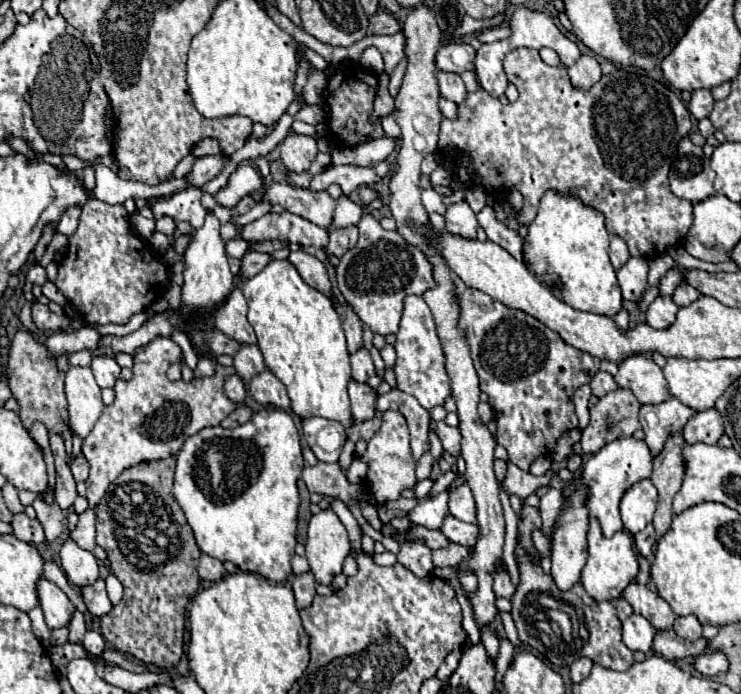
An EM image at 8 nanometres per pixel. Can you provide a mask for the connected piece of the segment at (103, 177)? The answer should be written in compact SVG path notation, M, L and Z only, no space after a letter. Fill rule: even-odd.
M94 166L96 170L96 188L92 192L94 198L108 202L108 204L122 204L126 198L150 198L150 196L164 196L172 192L180 192L186 188L186 178L170 180L158 186L146 186L144 182L126 182L118 178L110 168L106 166Z

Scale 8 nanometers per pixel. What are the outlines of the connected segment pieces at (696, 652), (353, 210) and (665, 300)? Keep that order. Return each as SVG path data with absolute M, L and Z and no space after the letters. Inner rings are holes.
M658 630L654 636L654 646L652 650L668 660L678 660L678 658L686 658L686 656L700 656L702 652L706 652L710 646L710 642L702 636L696 642L688 642L684 638L680 638L678 634L674 634L674 630Z
M332 184L328 188L328 192L338 200L338 208L336 208L336 214L334 214L334 222L332 222L332 226L328 230L344 228L344 226L350 226L350 224L358 224L362 216L372 214L374 210L380 210L382 208L382 200L380 198L372 200L372 204L368 204L368 206L354 204L352 200L348 200L348 196L340 190L338 184Z
M658 296L646 310L646 322L656 330L666 330L676 320L680 306L672 300L672 296Z

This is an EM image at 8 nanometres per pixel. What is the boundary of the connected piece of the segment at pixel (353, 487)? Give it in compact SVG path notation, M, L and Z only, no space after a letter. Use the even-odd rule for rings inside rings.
M318 462L316 466L304 466L302 478L310 492L338 498L346 506L350 506L350 500L358 500L364 490L358 484L350 484L338 464Z

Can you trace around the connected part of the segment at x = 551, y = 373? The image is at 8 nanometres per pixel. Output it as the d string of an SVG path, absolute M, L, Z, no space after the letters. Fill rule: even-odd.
M466 288L460 300L458 328L470 346L480 390L488 394L496 414L496 442L508 450L512 464L528 470L532 460L554 452L562 434L578 428L572 396L598 372L598 358L562 342L534 316L508 308L476 288Z

